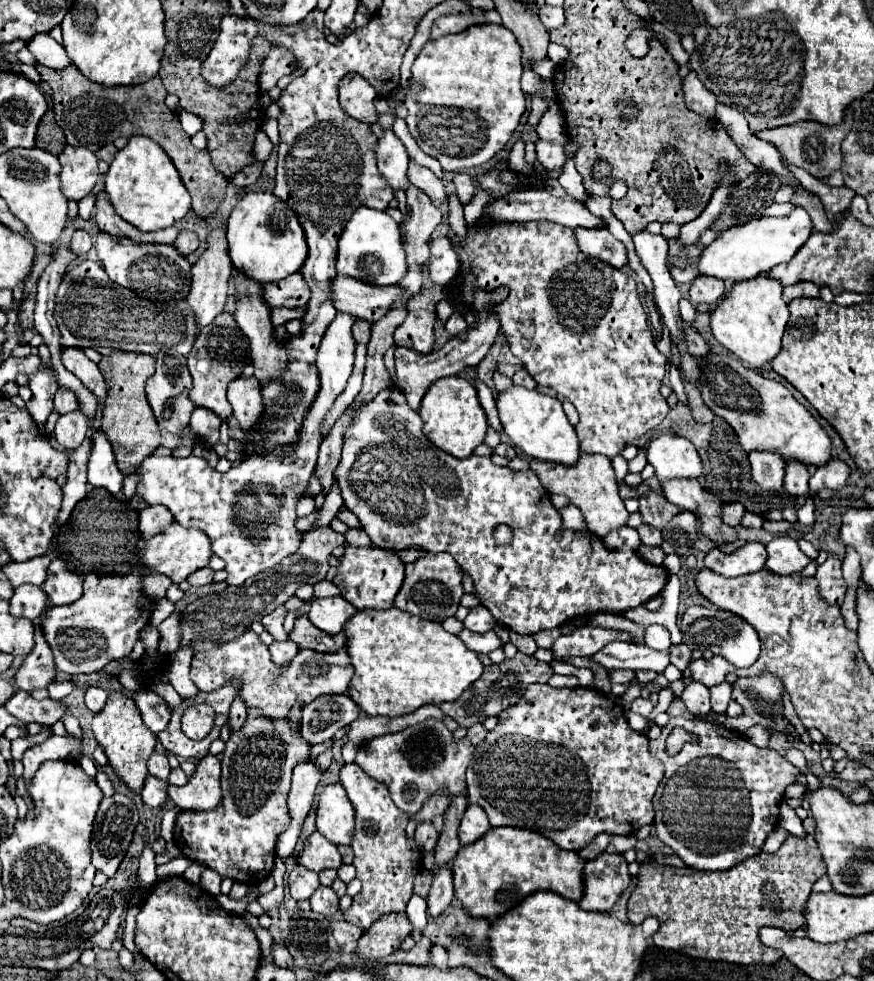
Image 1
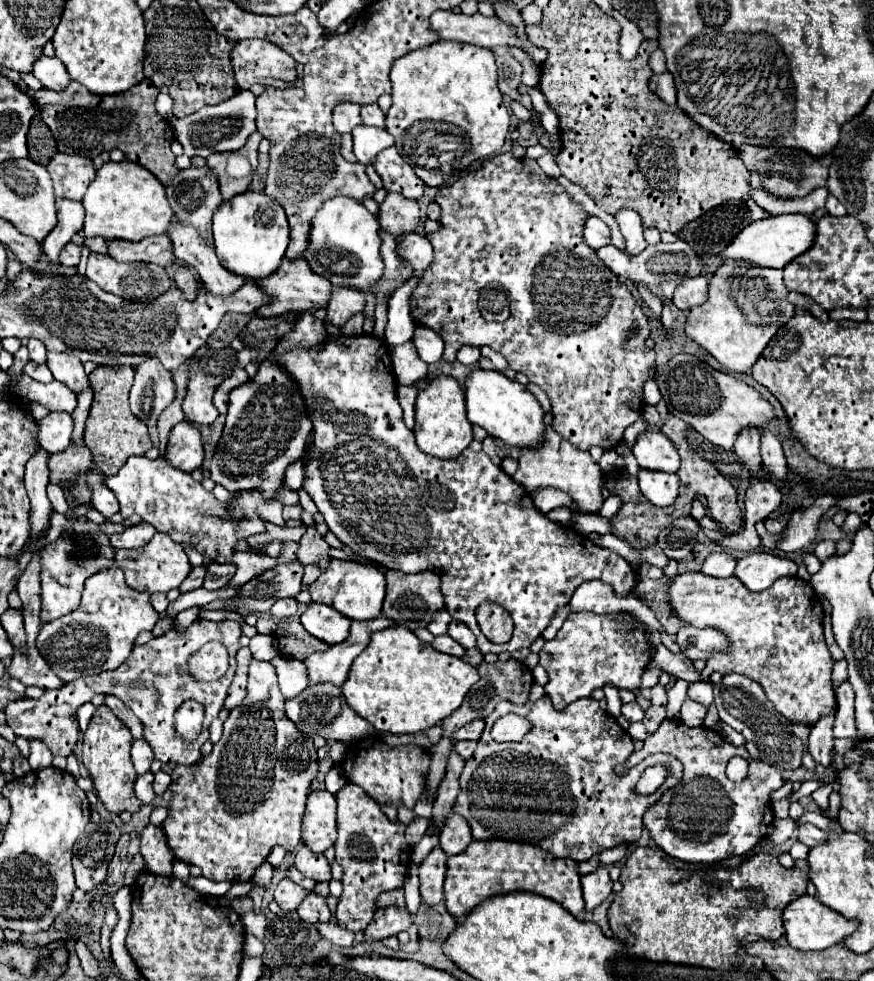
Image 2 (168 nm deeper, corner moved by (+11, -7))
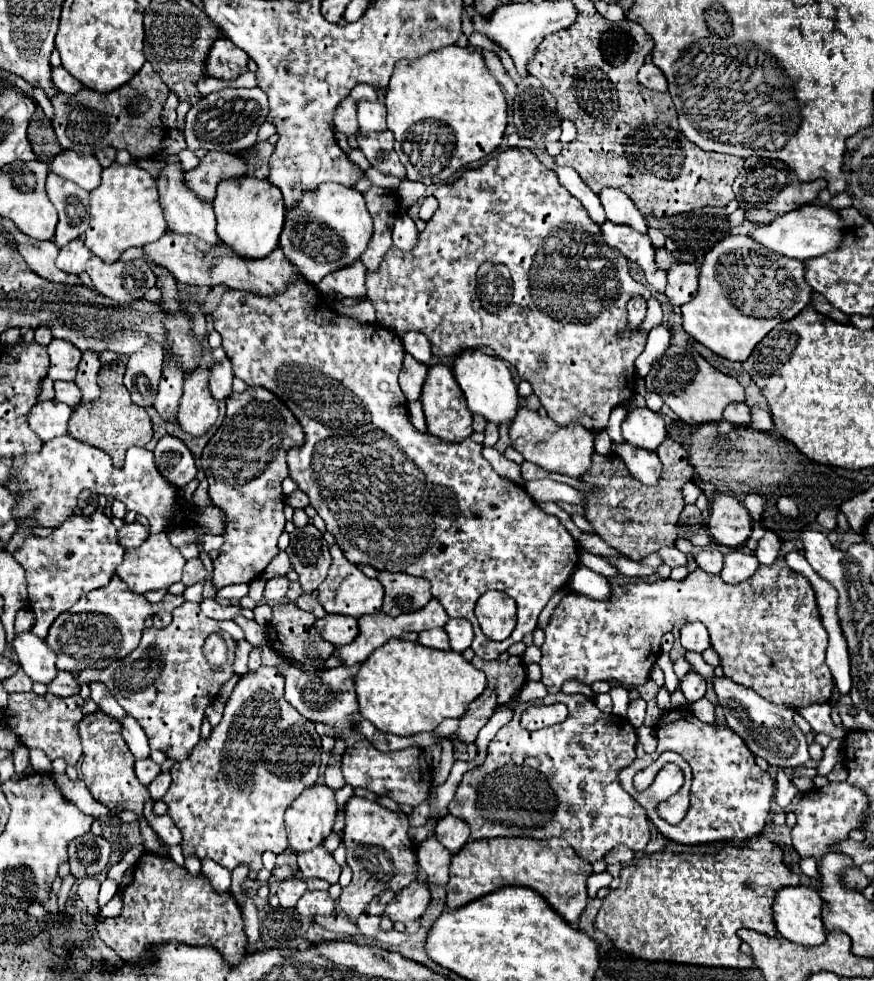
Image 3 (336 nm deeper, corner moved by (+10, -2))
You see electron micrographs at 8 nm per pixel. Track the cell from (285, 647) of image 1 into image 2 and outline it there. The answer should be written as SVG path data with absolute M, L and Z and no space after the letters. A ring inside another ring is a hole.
M251 661L247 695L243 703L229 711L229 719L223 723L223 735L213 745L213 751L203 755L195 765L179 765L171 773L173 799L161 827L173 855L187 865L197 865L203 877L211 881L251 881L273 845L293 851L301 843L303 809L309 787L319 771L319 757L313 739L307 739L285 715L283 701L275 667L267 661Z

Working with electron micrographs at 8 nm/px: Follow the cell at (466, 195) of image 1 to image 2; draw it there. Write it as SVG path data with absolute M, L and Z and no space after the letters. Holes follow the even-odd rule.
M499 153L493 159L485 161L477 171L473 171L467 177L461 177L459 181L455 181L453 185L441 187L439 193L435 195L437 205L441 207L441 217L439 223L441 227L433 233L427 235L429 243L433 245L433 261L431 265L421 273L417 287L411 293L411 319L415 325L419 327L429 327L435 333L439 333L439 337L445 343L445 351L443 351L443 361L453 363L457 359L457 351L463 345L473 345L473 347L491 347L493 351L501 353L509 367L517 373L525 373L529 377L531 383L537 383L549 397L551 401L551 411L553 411L553 429L557 433L561 433L567 441L571 441L577 449L589 451L593 445L599 445L601 449L615 449L615 445L623 439L623 431L625 427L629 427L643 409L643 383L647 379L651 379L655 375L655 371L651 369L655 365L655 351L651 351L645 341L649 339L651 333L651 323L645 317L641 305L637 303L637 299L631 295L631 291L627 289L625 283L619 281L617 275L613 275L605 263L597 257L597 253L583 241L583 225L589 219L589 213L575 203L563 189L563 185L557 179L547 177L541 167L537 165L537 159L529 159L529 157L513 157L513 153ZM487 283L499 283L501 287L505 287L509 291L511 297L511 317L503 323L489 323L481 317L479 311L479 295L481 289Z

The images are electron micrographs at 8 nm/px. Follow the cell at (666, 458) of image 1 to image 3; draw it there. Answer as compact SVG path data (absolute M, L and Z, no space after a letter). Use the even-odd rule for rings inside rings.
M642 408L642 410L630 410L628 418L622 424L622 436L628 444L656 452L658 446L666 440L666 424L660 414Z

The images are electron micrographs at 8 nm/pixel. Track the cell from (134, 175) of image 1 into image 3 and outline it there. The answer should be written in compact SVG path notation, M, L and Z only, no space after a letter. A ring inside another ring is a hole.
M112 164L102 170L102 184L90 192L90 226L84 244L104 262L116 262L130 246L156 242L166 232L166 220L158 202L158 184L136 164Z

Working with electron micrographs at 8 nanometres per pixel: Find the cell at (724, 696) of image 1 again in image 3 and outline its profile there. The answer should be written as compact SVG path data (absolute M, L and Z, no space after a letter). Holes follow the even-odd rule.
M688 672L688 674L682 678L680 688L682 688L684 696L686 696L686 702L692 704L692 702L696 702L696 700L700 700L700 698L704 696L704 692L706 692L706 682L704 682L700 676Z

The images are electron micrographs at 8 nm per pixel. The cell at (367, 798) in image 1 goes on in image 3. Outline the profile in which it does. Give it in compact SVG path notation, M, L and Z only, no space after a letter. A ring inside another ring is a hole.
M352 796L344 806L342 844L346 848L346 862L352 868L352 882L342 890L338 906L350 920L364 914L370 900L382 890L400 892L416 880L416 850L408 836L408 816L404 812L396 814L378 802Z

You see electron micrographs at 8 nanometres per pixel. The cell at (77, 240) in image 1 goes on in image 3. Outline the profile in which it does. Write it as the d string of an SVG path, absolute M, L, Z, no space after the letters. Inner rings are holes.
M74 238L70 244L66 244L56 260L56 266L64 272L72 272L72 274L82 274L86 270L86 262L92 256L92 252L84 246L84 242L80 238Z

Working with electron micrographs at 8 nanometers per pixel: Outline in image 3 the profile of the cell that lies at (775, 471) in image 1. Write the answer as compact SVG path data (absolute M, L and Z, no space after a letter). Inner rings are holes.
M730 404L724 410L724 420L732 422L732 424L746 424L750 426L750 408L746 404Z

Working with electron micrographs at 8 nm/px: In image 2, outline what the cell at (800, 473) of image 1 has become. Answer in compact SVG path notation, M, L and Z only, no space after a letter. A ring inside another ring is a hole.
M769 429L761 431L761 457L763 457L763 465L773 477L777 479L787 477L787 461L785 461L781 443L777 435L771 433Z

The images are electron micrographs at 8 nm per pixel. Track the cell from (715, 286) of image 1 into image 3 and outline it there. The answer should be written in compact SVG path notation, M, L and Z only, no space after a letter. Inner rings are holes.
M678 264L668 272L666 298L674 306L690 302L698 292L698 268L696 264Z

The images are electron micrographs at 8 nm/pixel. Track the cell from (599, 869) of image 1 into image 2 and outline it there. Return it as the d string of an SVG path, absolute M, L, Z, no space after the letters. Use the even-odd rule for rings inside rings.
M599 867L595 873L583 875L581 885L583 885L583 899L585 899L587 911L593 911L597 905L601 905L613 893L611 891L613 881L609 877L607 867Z

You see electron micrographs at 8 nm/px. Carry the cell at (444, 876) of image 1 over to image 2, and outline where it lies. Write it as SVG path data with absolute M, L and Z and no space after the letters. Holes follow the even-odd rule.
M435 847L429 857L419 865L421 897L429 905L437 905L443 899L443 879L445 879L447 855L441 847Z

